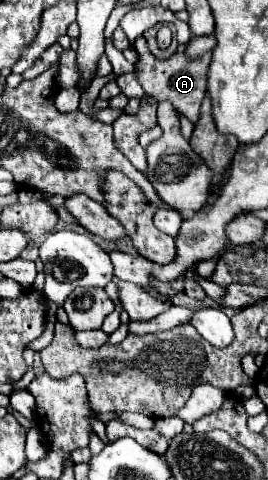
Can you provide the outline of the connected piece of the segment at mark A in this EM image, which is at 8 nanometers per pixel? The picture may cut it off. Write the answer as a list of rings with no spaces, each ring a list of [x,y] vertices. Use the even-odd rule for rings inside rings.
[[[142,37],[136,39],[136,51],[144,53],[140,57],[140,71],[136,73],[144,93],[154,95],[158,101],[170,101],[180,113],[184,113],[192,123],[196,123],[198,115],[200,115],[202,99],[206,95],[206,71],[208,71],[208,63],[210,63],[210,53],[202,53],[196,59],[188,59],[184,51],[178,51],[168,61],[156,61],[148,53],[146,41]]]

